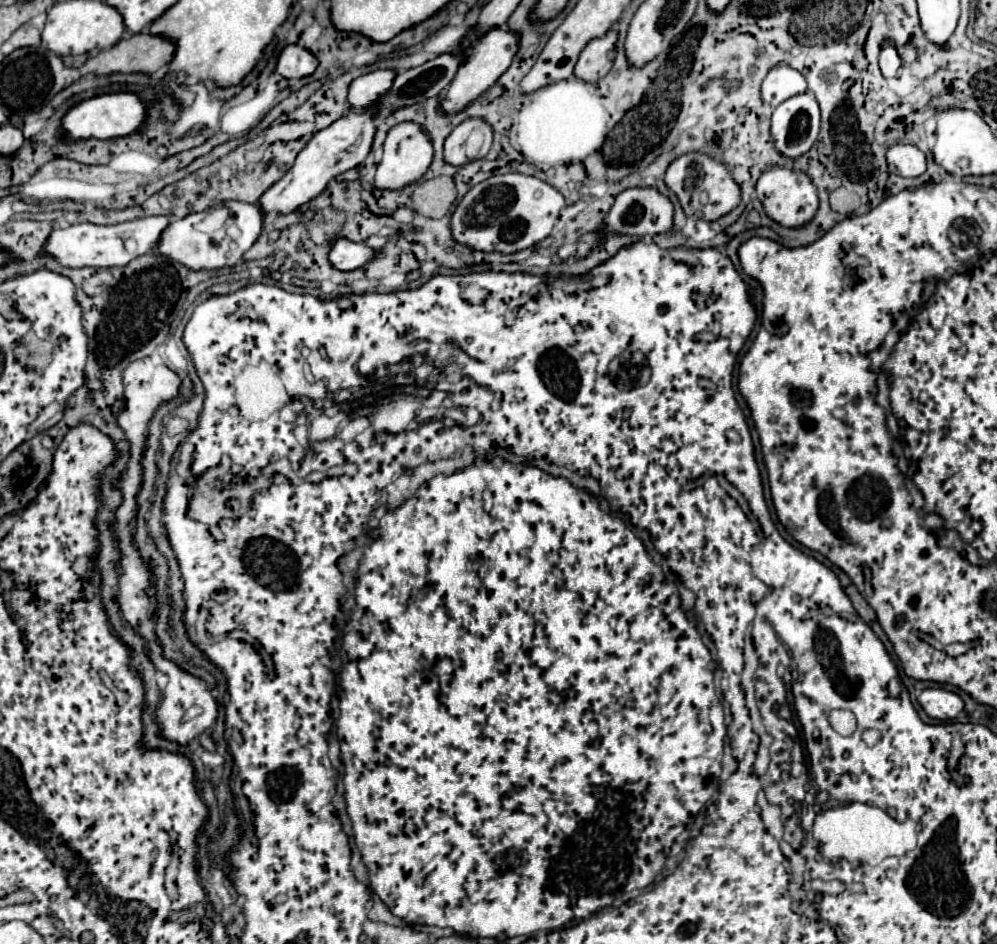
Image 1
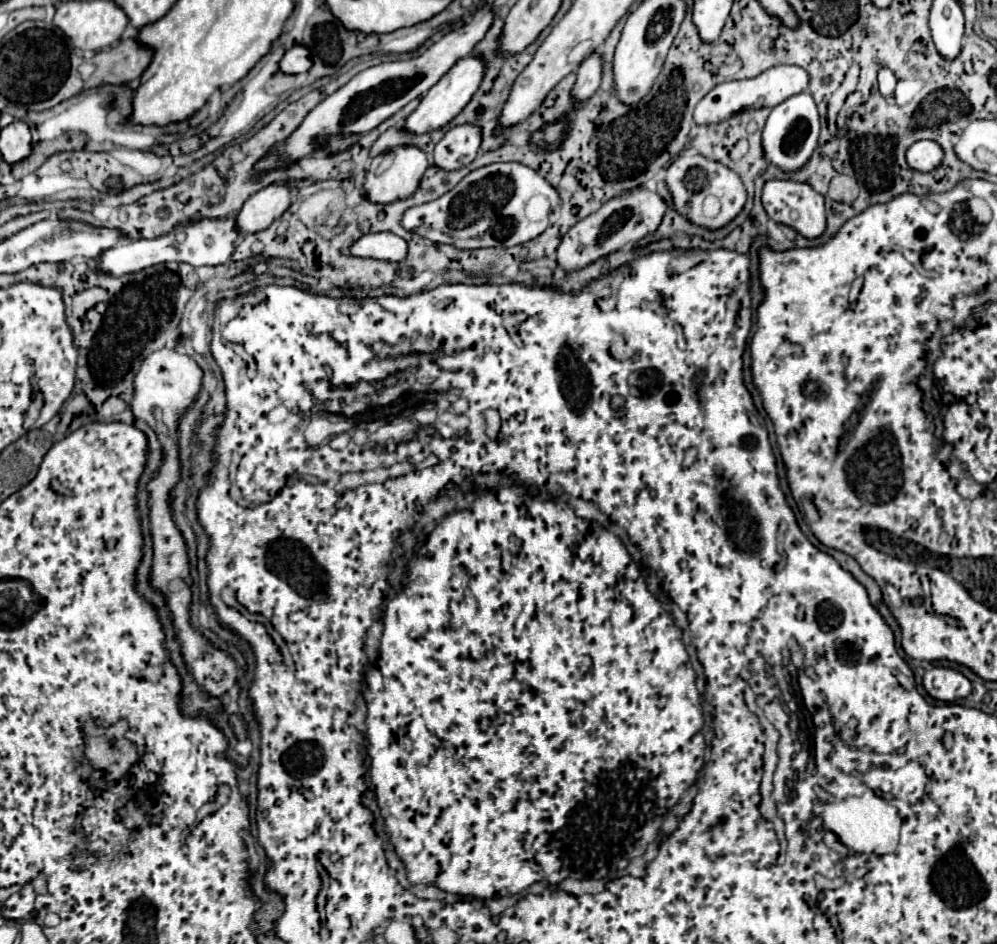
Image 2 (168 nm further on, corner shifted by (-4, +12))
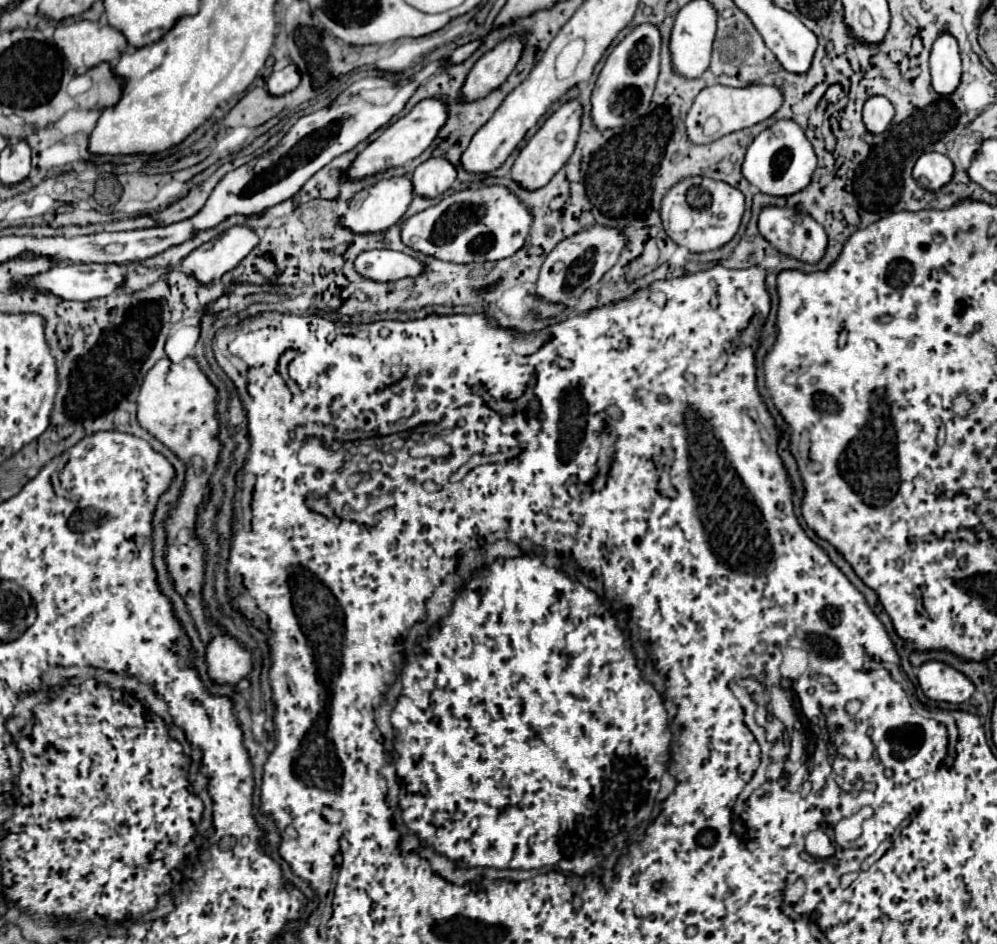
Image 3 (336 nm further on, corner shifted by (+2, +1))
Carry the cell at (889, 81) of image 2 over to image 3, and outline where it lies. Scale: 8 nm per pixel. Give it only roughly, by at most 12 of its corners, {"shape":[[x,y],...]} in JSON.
{"shape":[[881,95],[869,97],[863,123],[875,135],[889,127],[893,103]]}

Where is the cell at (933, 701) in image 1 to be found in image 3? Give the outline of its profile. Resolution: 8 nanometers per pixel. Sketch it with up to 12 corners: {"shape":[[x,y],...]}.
{"shape":[[939,661],[917,679],[933,701],[965,703],[975,693],[965,675]]}

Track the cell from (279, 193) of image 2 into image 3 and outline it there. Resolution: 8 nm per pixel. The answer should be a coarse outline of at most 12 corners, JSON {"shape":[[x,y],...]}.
{"shape":[[235,225],[183,261],[199,283],[235,269],[257,247],[253,229]]}

